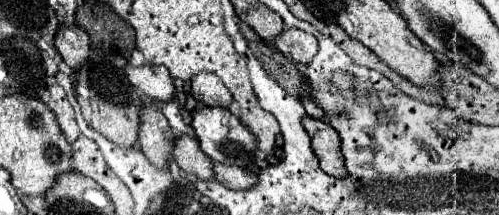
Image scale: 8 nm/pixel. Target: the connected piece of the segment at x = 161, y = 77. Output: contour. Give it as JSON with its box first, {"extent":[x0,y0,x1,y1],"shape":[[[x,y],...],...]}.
{"extent":[125,64,175,102],"shape":[[[127,64],[125,74],[127,74],[129,82],[133,86],[137,86],[149,98],[159,100],[159,102],[173,100],[175,86],[173,86],[173,80],[171,80],[165,66],[149,66],[149,64],[133,66],[133,64]]]}

